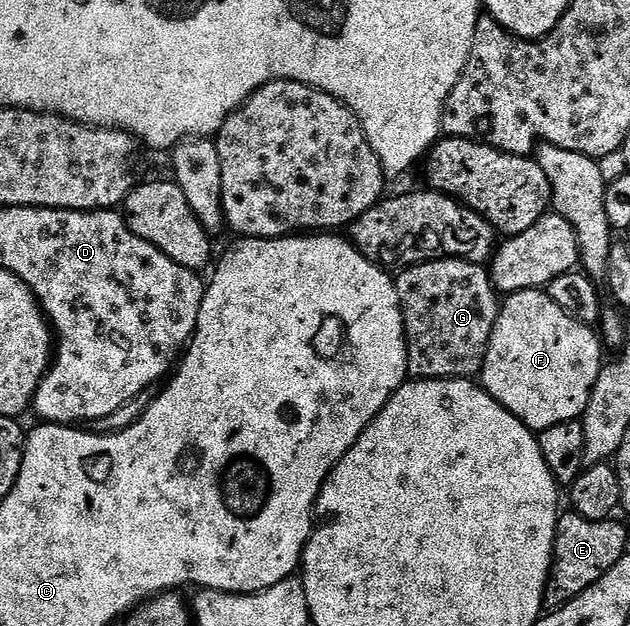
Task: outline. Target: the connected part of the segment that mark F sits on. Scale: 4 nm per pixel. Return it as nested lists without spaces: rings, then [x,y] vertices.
[[[542,289],[522,290],[510,295],[500,305],[499,315],[485,352],[481,385],[487,393],[517,416],[533,432],[542,432],[562,422],[582,419],[591,399],[595,381],[605,365],[605,347],[600,335],[590,326],[582,326],[569,317]]]

